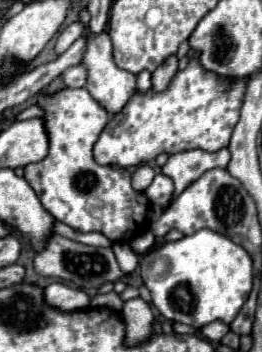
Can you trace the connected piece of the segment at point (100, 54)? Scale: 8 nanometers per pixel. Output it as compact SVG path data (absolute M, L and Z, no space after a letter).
M105 31L89 39L87 53L81 63L89 71L85 89L107 113L117 115L135 93L135 75L115 65L111 55L111 39Z

